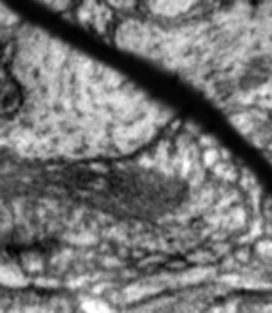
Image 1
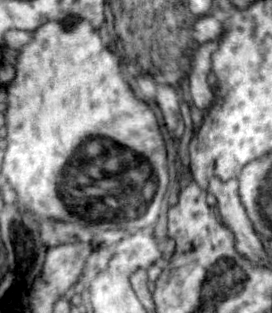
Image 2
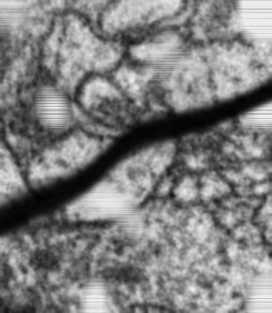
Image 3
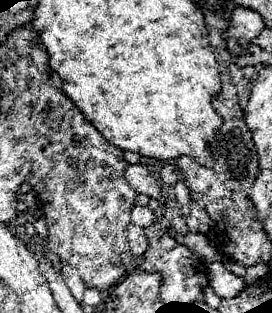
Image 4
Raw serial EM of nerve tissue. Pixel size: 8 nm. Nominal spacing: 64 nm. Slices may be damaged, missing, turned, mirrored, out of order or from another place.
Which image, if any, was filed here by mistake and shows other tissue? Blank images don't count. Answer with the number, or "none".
2

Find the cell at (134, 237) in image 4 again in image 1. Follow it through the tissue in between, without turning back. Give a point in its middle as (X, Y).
(228, 172)

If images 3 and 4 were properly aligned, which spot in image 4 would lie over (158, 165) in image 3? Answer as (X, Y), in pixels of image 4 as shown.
(153, 149)

